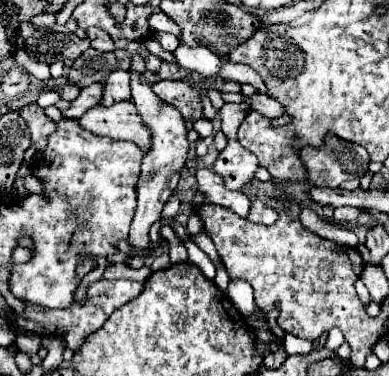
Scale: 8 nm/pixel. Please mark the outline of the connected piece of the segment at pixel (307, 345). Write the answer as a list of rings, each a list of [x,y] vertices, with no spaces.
[[[285,335],[283,339],[283,347],[289,355],[295,355],[295,353],[309,353],[313,349],[313,341],[305,341],[305,339],[299,339],[299,337],[293,337],[293,335]]]

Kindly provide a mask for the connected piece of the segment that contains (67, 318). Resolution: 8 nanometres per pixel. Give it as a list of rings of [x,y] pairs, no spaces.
[[[99,279],[97,283],[93,283],[91,287],[88,287],[85,305],[77,305],[75,303],[69,309],[45,309],[45,307],[39,307],[39,305],[29,305],[27,303],[25,315],[23,317],[15,317],[17,319],[15,327],[27,329],[27,331],[37,333],[37,335],[63,335],[63,339],[67,341],[67,347],[71,351],[79,351],[83,339],[89,333],[101,329],[103,323],[109,319],[109,315],[115,309],[119,309],[127,301],[135,299],[141,291],[143,291],[143,285],[135,283],[135,281]]]

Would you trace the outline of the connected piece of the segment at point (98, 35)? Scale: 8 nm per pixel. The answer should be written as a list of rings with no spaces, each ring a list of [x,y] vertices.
[[[91,27],[87,35],[89,35],[89,39],[91,39],[91,47],[93,47],[93,49],[97,49],[97,51],[115,51],[113,39],[111,39],[103,29]]]

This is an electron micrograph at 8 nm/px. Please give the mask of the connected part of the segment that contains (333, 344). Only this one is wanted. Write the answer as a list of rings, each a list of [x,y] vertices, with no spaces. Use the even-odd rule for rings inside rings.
[[[334,327],[328,332],[325,348],[336,351],[345,342],[344,335],[339,328]]]

